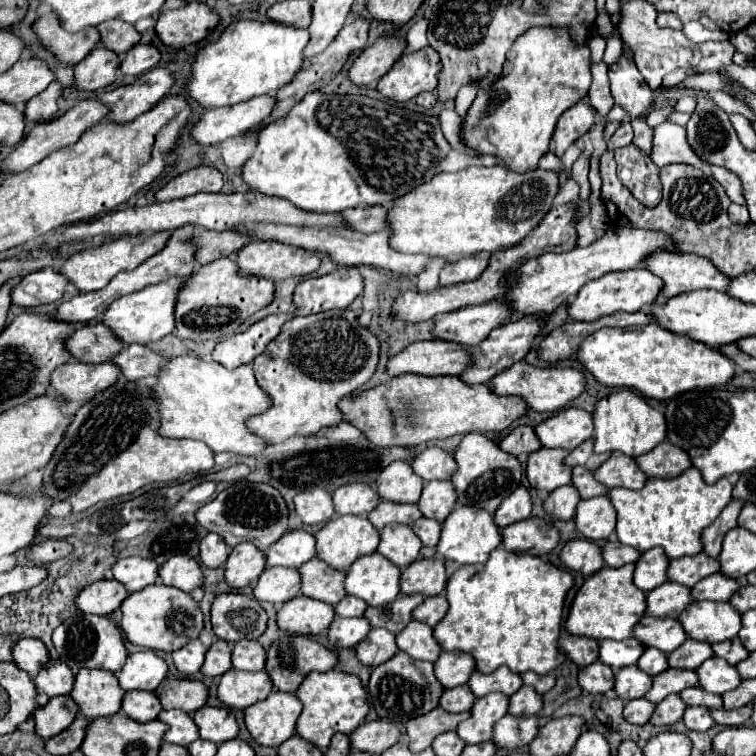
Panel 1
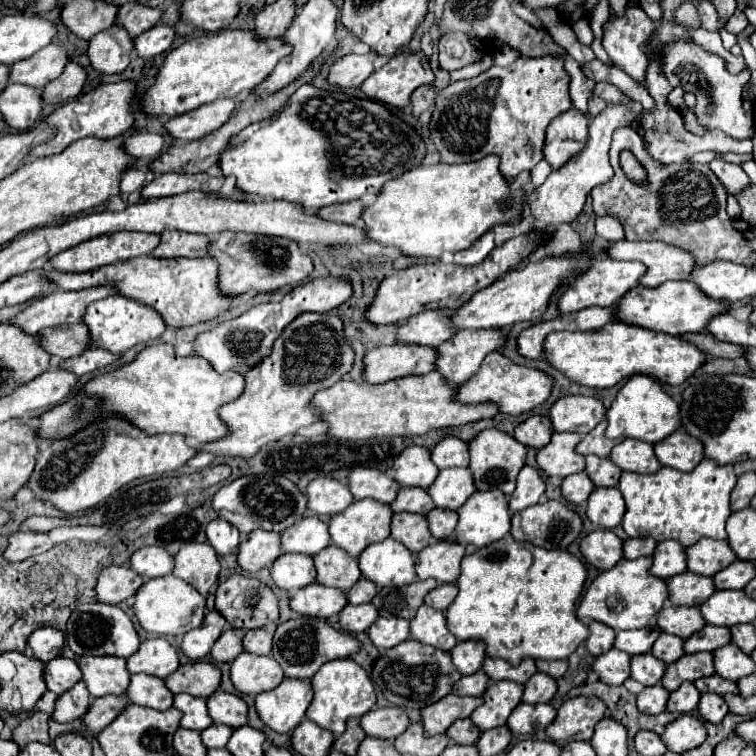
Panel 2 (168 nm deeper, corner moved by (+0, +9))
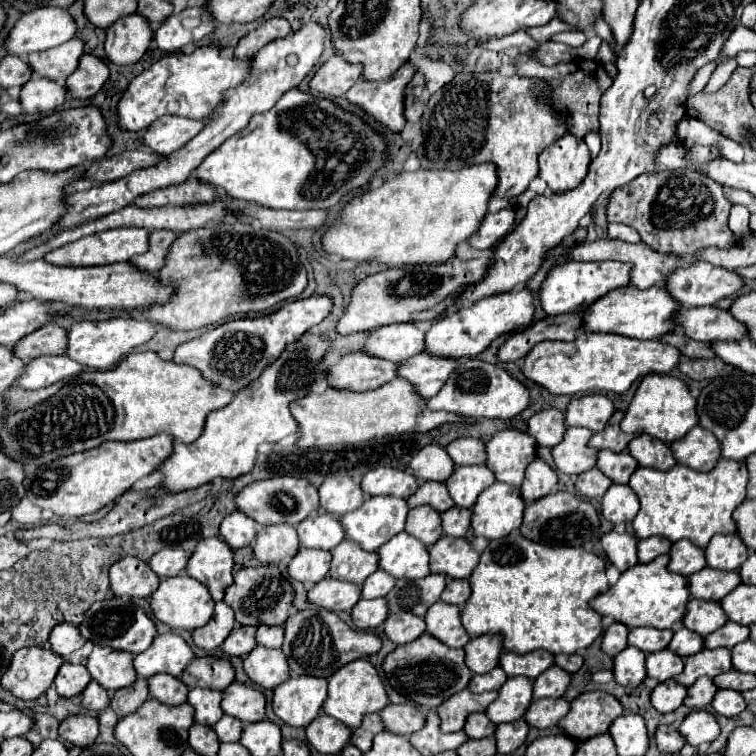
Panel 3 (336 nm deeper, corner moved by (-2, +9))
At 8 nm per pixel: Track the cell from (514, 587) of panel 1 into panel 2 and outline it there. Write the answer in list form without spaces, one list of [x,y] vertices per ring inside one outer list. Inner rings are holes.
[[[511,535],[477,549],[473,555],[463,557],[461,575],[457,579],[459,595],[445,611],[449,631],[461,641],[479,639],[487,645],[489,657],[499,657],[517,665],[525,657],[529,659],[567,659],[589,635],[587,625],[577,621],[575,607],[585,583],[585,565],[567,551],[547,551],[531,543],[515,541]]]

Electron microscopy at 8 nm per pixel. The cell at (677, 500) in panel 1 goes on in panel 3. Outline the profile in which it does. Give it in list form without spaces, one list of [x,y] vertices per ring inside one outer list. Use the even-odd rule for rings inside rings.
[[[721,459],[717,467],[709,473],[699,473],[685,465],[675,465],[669,471],[657,471],[649,467],[639,467],[629,481],[629,487],[637,493],[641,509],[633,519],[635,535],[647,539],[653,535],[667,537],[671,541],[689,539],[699,547],[707,547],[709,539],[717,533],[735,533],[737,525],[733,521],[733,511],[745,499],[749,473],[745,461]]]

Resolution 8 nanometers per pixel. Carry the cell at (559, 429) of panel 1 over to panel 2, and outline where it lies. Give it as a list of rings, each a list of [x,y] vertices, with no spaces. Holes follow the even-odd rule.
[[[567,395],[553,403],[549,419],[555,431],[571,431],[587,435],[605,415],[605,407],[595,397]]]

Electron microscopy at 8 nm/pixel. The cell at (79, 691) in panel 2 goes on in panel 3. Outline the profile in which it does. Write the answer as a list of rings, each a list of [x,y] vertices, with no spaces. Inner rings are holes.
[[[91,681],[87,685],[87,689],[81,693],[81,697],[83,697],[81,705],[89,711],[103,711],[109,707],[109,701],[111,701],[111,693],[107,689],[103,691],[103,687],[99,687],[97,681]],[[103,699],[105,699],[105,703],[103,703]]]

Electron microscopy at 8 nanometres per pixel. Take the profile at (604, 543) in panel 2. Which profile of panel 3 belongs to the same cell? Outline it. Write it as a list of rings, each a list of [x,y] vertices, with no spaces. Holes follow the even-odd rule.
[[[609,531],[601,537],[601,545],[603,545],[607,557],[611,559],[611,563],[619,571],[627,571],[629,567],[639,563],[639,559],[637,559],[637,539],[629,533]]]

